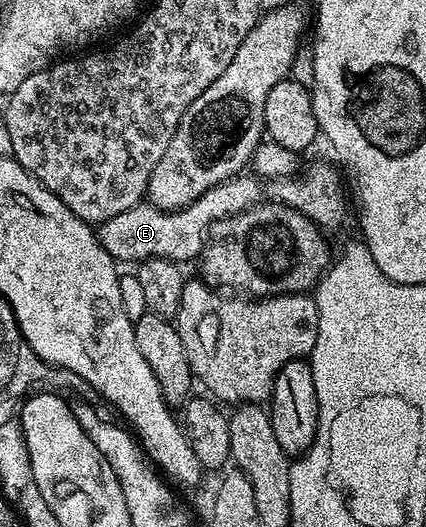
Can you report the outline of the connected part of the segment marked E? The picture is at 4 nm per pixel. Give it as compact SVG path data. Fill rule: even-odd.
M237 176L202 192L189 206L181 210L160 210L147 200L141 200L126 212L121 212L113 219L99 223L96 239L110 252L117 263L132 262L139 264L145 258L168 258L171 262L185 264L199 259L205 241L215 222L221 222L232 214L242 212L246 208L261 201L261 179L255 176Z

